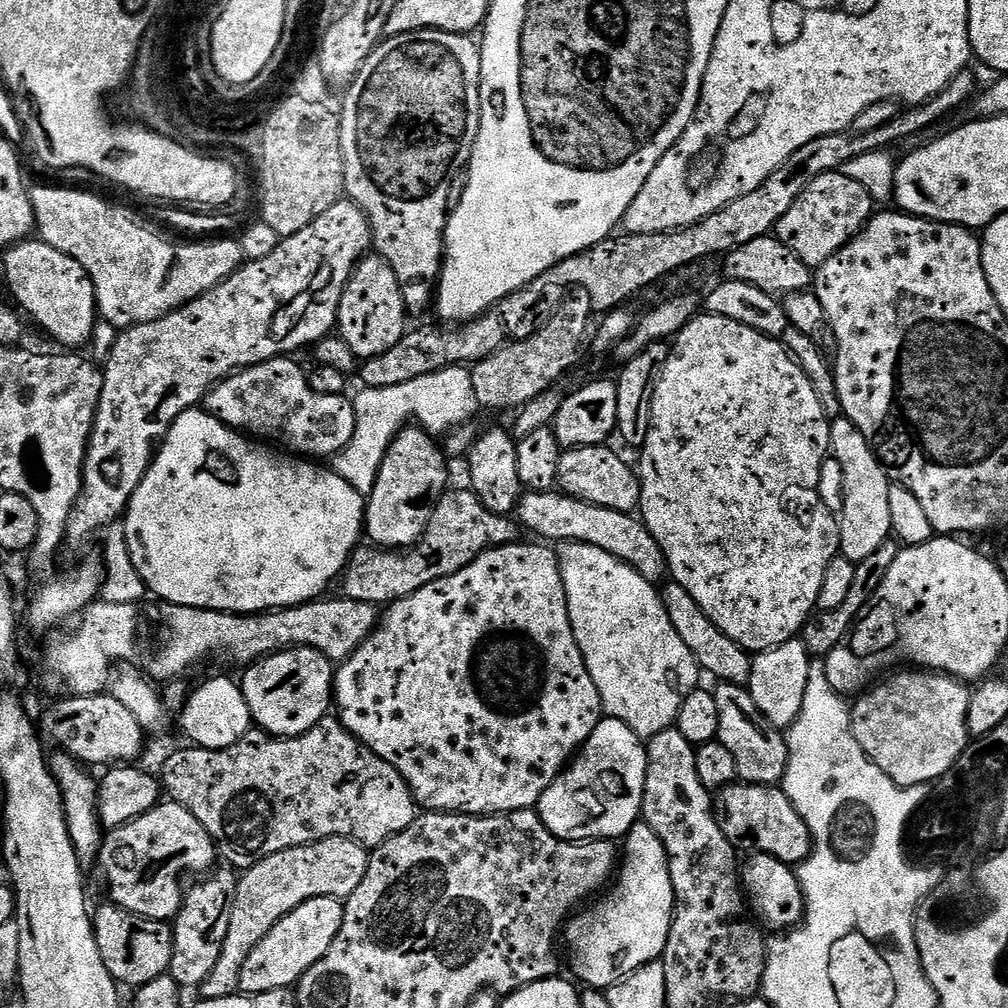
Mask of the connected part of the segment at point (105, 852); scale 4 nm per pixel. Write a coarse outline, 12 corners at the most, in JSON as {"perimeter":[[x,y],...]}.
{"perimeter":[[161,802],[105,835],[111,903],[175,921],[187,872],[218,860],[206,826]]}

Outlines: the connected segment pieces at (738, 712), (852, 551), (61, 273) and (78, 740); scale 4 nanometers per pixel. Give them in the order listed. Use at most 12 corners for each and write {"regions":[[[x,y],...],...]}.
{"regions":[[[717,683],[718,742],[746,784],[779,785],[785,733],[747,687]],[[831,421],[844,475],[839,555],[870,558],[893,535],[890,481],[871,444]],[[39,238],[3,253],[25,317],[80,350],[98,321],[82,262]],[[109,694],[69,695],[42,732],[81,764],[136,762],[146,733]]]}

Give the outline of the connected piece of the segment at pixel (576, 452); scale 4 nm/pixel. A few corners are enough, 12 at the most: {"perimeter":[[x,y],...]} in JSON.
{"perimeter":[[612,446],[561,451],[556,483],[606,510],[635,513],[640,477]]}

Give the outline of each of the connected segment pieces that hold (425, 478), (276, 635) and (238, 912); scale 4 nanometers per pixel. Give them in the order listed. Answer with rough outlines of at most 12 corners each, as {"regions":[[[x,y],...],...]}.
{"regions":[[[419,426],[392,439],[364,527],[375,547],[422,538],[449,487]],[[321,598],[263,614],[164,604],[148,660],[171,682],[211,656],[247,666],[313,648],[350,659],[377,605]],[[331,836],[238,879],[222,954],[198,992],[237,995],[250,950],[310,898],[345,901],[370,852]]]}

